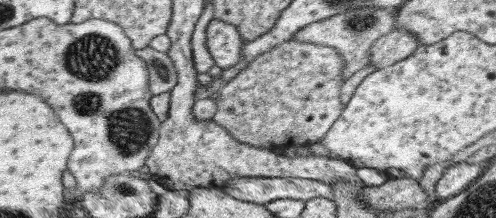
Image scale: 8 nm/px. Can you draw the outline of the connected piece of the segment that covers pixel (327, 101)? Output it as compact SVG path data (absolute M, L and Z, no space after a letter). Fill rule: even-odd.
M293 36L293 38L281 42L279 45L275 45L275 47L269 49L269 51L263 53L262 56L255 57L255 60L249 61L249 63L237 73L237 76L225 83L225 86L219 91L219 97L215 99L217 112L215 112L212 120L227 130L238 142L261 149L278 150L285 148L285 146L296 148L301 145L307 146L317 143L323 138L323 135L327 133L331 125L333 125L342 113L343 103L341 103L341 88L345 80L343 80L341 74L343 74L343 57L341 57L341 53L339 53L337 49L327 45L317 45L317 43L309 41L299 41Z

